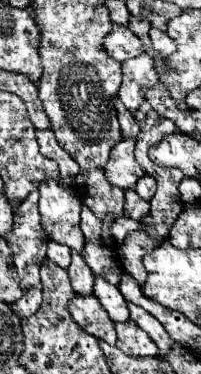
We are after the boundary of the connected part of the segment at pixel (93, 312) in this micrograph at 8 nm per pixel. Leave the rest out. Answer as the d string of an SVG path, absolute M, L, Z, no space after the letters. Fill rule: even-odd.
M74 295L74 299L70 301L70 315L72 319L90 335L94 335L96 339L102 339L110 345L116 343L116 331L114 331L114 323L108 317L106 309L96 301L96 297L80 297Z

